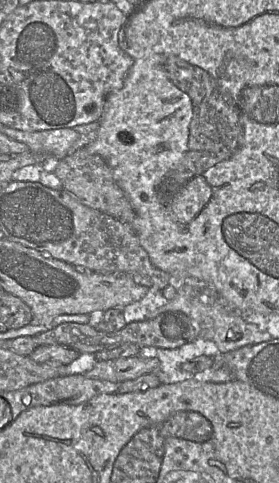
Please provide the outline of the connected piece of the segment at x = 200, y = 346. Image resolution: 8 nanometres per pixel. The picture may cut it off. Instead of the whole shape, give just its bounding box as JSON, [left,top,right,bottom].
[138,338,220,384]

